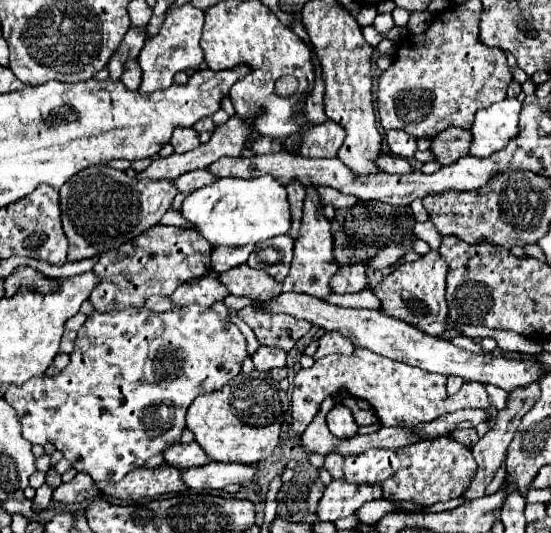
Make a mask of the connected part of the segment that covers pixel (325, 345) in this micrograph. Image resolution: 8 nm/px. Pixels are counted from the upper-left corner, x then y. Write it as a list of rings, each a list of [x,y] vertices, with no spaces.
[[[325,333],[321,339],[319,339],[319,349],[315,351],[315,359],[321,359],[325,355],[331,355],[331,353],[341,353],[341,355],[351,355],[355,351],[353,343],[339,335],[339,333]]]

